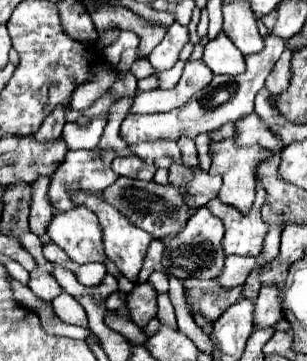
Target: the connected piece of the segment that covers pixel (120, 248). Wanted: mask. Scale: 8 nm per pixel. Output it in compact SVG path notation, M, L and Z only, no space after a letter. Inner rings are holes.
M70 191L70 195L72 195L72 201L74 201L76 205L84 205L86 209L90 209L90 211L100 219L100 227L102 227L102 231L104 231L104 247L106 247L108 259L118 267L118 271L120 271L124 277L128 277L132 283L136 283L138 273L140 273L140 269L142 269L142 261L144 261L144 257L146 257L146 249L148 249L152 237L150 237L146 231L136 229L132 223L126 223L126 217L118 215L118 211L114 211L114 207L110 207L110 205L102 199L102 195L88 195L88 193L84 193L84 191Z

